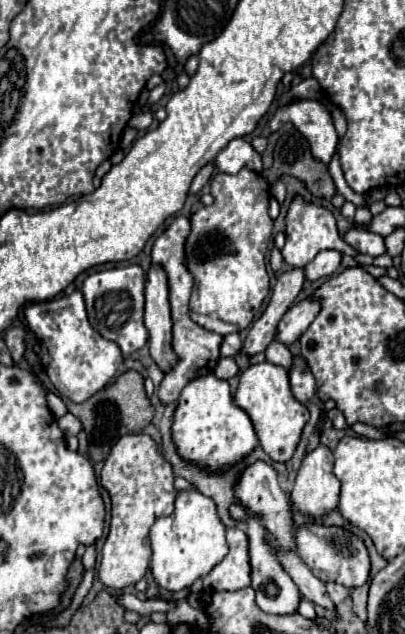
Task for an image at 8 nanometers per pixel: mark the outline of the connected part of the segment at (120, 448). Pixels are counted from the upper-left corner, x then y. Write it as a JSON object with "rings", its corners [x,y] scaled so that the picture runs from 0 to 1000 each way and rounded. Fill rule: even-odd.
{"rings":[[[309,685],[274,707],[249,741],[249,767],[274,785],[274,830],[249,868],[244,893],[244,912],[264,927],[299,931],[358,909],[378,874],[368,836],[388,817],[427,808],[427,792],[437,785],[427,760],[427,735],[402,722],[368,685]]]}

